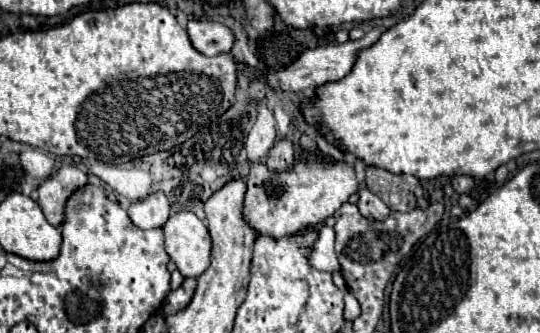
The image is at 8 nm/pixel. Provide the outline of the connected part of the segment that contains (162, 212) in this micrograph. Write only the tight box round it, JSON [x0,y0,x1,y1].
[128,190,170,230]

